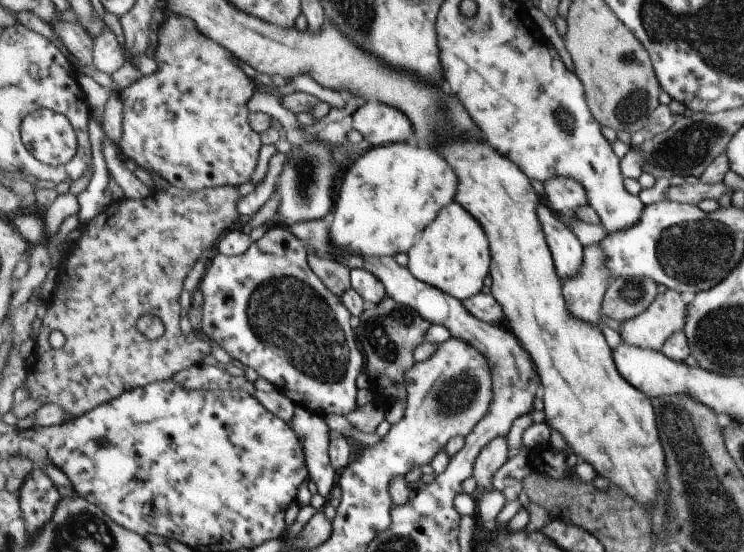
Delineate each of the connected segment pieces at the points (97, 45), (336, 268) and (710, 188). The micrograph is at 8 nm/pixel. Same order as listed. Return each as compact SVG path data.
M105 25L105 30L94 40L94 66L108 75L121 70L127 64L123 54L123 47L119 44L117 36Z
M314 252L309 255L309 261L311 268L337 296L342 297L352 287L352 269L343 266L338 260Z
M697 180L692 184L683 184L681 187L669 186L665 190L665 200L699 205L706 199L721 200L721 196L725 194L727 189L723 183L709 185L708 183Z

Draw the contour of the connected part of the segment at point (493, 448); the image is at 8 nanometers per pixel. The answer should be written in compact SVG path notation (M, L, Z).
M506 436L495 438L485 448L482 448L482 454L478 456L472 476L476 481L476 489L471 494L474 500L481 494L485 494L483 490L489 492L491 488L494 488L495 473L507 462L511 453L511 449L507 446Z

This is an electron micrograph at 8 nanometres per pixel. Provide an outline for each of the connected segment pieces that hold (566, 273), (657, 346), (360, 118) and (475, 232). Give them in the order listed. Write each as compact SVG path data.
M545 202L540 204L538 214L554 255L559 276L563 281L577 276L583 268L584 245L581 240L573 230L563 224L557 214L545 205Z
M667 288L643 314L621 322L618 334L623 344L660 351L667 340L685 332L688 315L681 293Z
M377 100L359 106L349 126L361 133L371 147L403 143L416 132L405 112Z
M457 202L443 208L439 217L424 231L417 244L407 253L408 267L419 280L436 286L459 300L478 295L485 288L485 278L490 276L494 254L490 240L479 222Z

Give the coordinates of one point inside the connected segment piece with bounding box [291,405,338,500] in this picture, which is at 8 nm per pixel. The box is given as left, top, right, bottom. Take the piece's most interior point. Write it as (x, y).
(311, 428)

